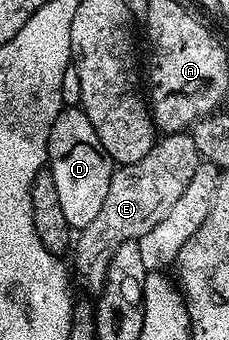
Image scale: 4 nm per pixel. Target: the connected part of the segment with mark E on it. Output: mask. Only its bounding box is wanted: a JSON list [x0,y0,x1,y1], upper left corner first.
[72,131,200,294]

